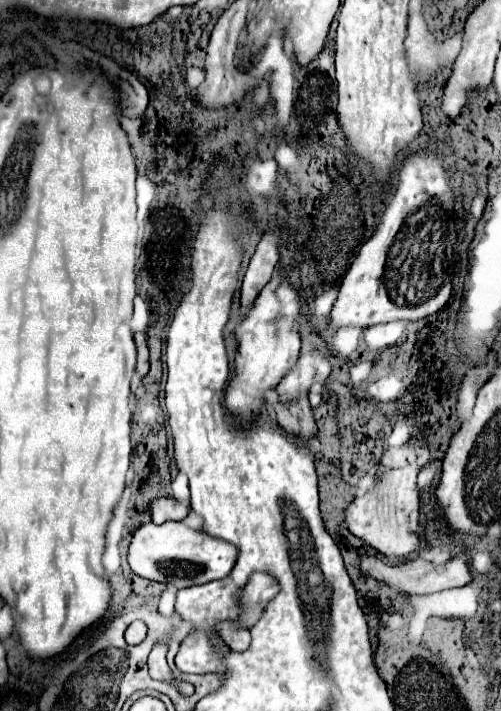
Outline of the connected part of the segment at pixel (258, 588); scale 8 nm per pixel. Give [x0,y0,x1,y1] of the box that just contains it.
[238,573,280,627]

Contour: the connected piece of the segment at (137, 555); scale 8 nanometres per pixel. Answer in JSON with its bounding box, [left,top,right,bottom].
[128,521,236,589]

